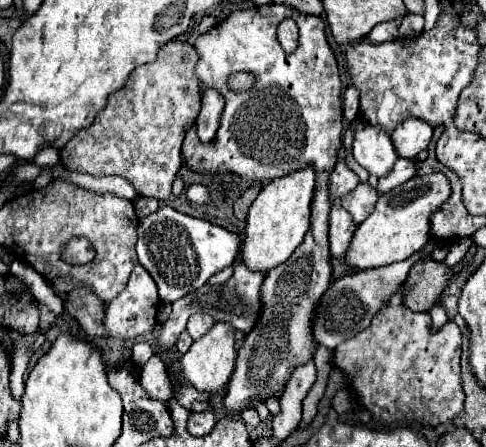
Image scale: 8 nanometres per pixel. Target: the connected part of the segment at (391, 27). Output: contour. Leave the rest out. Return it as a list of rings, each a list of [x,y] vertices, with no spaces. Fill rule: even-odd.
[[[393,20],[376,25],[367,37],[371,43],[378,44],[389,40],[394,40],[398,38],[398,36],[398,26],[395,20]]]

